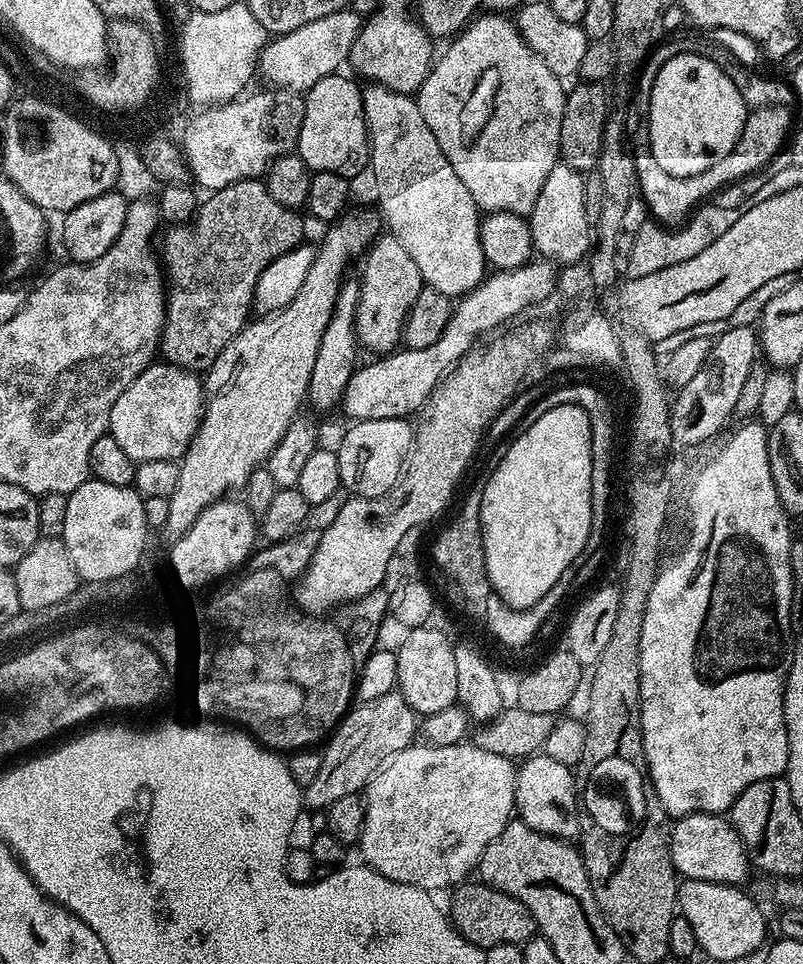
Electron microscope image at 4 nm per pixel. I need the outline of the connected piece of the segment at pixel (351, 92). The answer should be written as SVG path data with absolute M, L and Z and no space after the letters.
M344 75L327 76L308 89L304 96L304 117L296 152L312 172L355 178L369 167L367 124L364 121L361 85L356 85L357 81L351 75Z

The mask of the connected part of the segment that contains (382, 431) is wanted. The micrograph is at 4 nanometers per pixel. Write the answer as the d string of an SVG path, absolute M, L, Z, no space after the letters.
M378 418L357 420L335 449L342 487L352 496L374 498L386 494L396 485L404 468L404 458L412 445L413 425L407 419Z

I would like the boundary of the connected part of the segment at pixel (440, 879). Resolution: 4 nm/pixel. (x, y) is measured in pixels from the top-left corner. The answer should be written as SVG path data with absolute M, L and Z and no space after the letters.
M413 742L406 750L391 756L363 789L364 824L358 841L363 863L394 882L429 890L452 890L465 883L471 877L468 875L479 869L486 846L513 819L516 769L509 757L482 750L472 742L450 746Z

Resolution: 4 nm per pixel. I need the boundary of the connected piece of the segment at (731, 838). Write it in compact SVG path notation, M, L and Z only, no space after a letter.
M710 812L679 817L672 826L672 861L684 880L743 885L750 873L748 852L734 830L731 819Z

